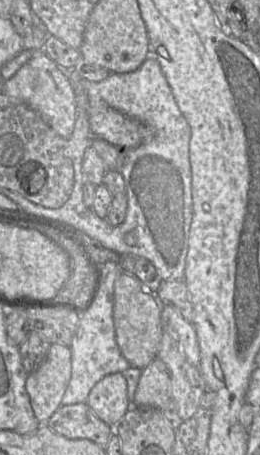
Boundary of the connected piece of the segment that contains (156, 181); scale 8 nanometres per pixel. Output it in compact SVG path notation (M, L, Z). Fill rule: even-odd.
M148 51L147 58L143 61L143 63L134 71L127 73L111 73L105 79L101 81L90 81L85 78L82 78L82 87L85 90L88 101L92 97L100 97L107 105L110 107L122 112L123 114L135 118L144 124L150 126L154 129L154 136L152 139L147 142L131 149L123 149L124 157L123 163L119 169L120 173L123 176L125 182L125 192L127 195L127 211L125 220L118 226L112 226L105 220L100 219L96 214L91 211L85 211L84 213L88 215L88 221L90 221L90 226L92 225L93 229L91 231L85 232L86 235L91 237L92 239L100 242L105 248L116 252L119 255L136 255L143 257L150 261L157 270L158 275L162 280L183 280L186 257L188 252L188 240L189 240L189 231L190 225L192 221L192 194L191 194L191 167L189 161L189 142L191 137L190 126L179 110L179 107L175 101L171 88L161 70L159 62L155 58L155 56L150 56Z

